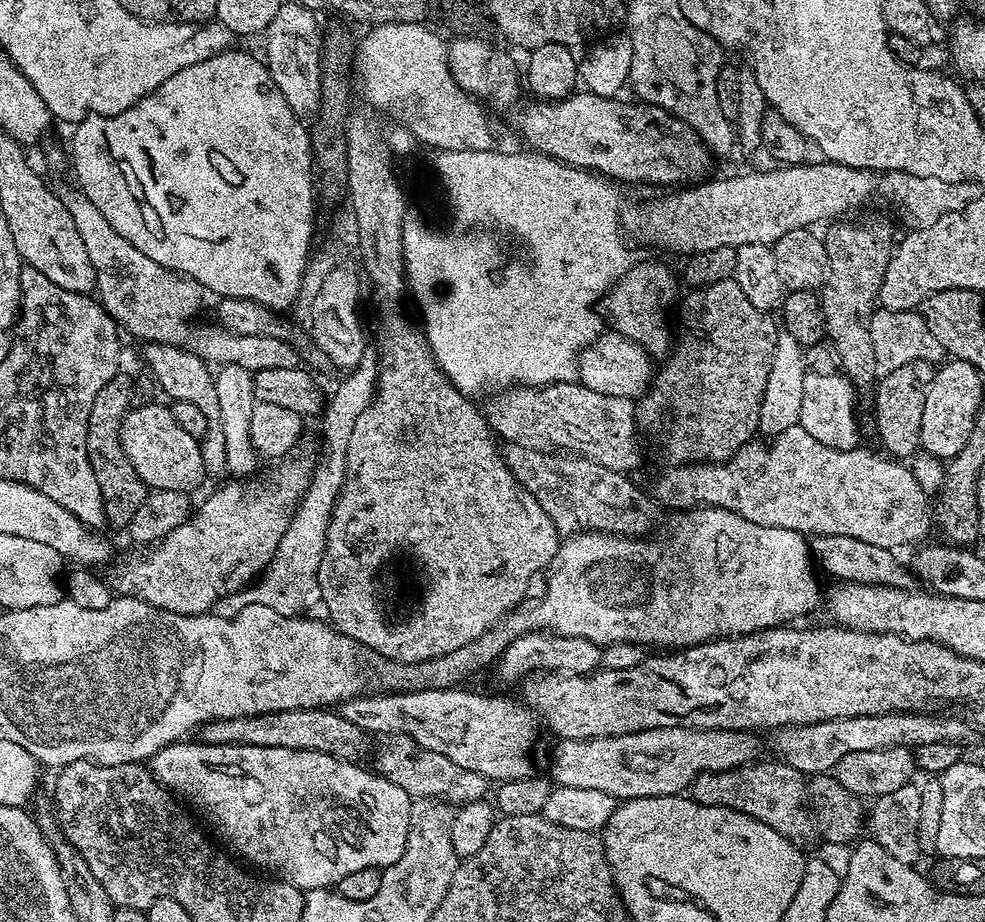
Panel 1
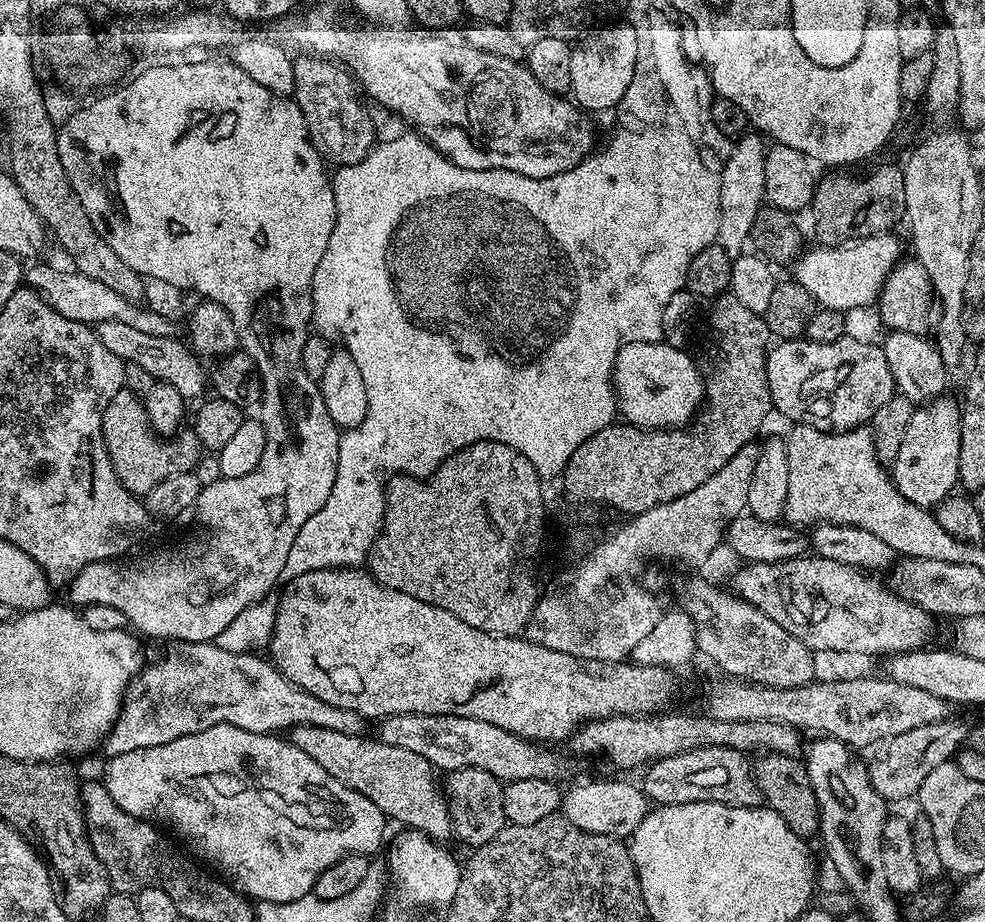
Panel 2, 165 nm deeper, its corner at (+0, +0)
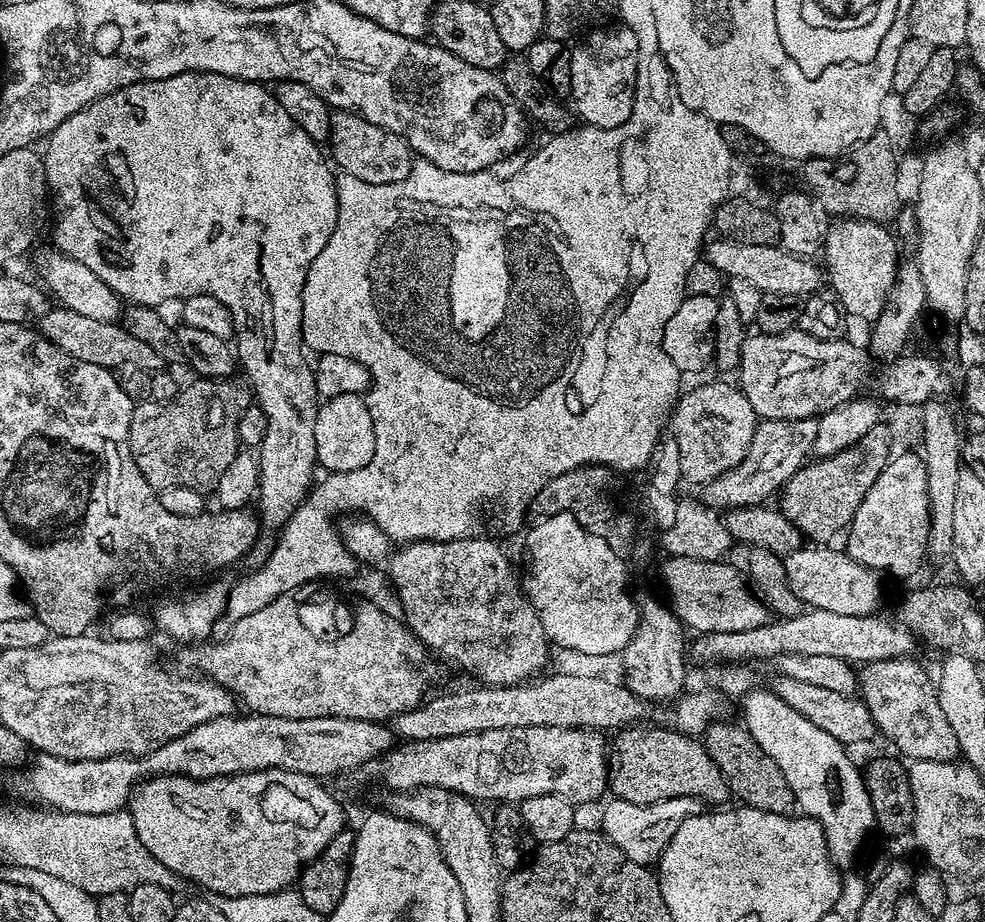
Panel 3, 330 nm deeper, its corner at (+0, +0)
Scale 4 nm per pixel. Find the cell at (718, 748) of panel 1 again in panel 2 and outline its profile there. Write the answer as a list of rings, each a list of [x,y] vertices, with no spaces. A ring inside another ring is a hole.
[[[402,714],[383,717],[379,724],[378,738],[383,744],[422,754],[426,762],[444,774],[463,768],[477,768],[494,774],[501,782],[507,782],[518,778],[555,781],[560,772],[555,754],[548,749],[551,747],[523,740],[521,736],[498,726],[490,726],[490,722],[478,722],[478,718],[458,718],[454,714]]]

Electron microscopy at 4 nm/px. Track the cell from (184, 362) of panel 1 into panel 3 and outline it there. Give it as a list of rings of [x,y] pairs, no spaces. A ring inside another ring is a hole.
[[[63,306],[49,307],[48,313],[40,317],[38,330],[50,342],[54,342],[66,354],[74,358],[82,358],[82,362],[94,362],[94,366],[115,369],[126,362],[133,366],[142,366],[142,370],[154,373],[165,367],[165,362],[146,342],[141,342],[130,334],[123,323],[98,322],[95,318],[86,318],[78,314],[78,310],[70,310]]]

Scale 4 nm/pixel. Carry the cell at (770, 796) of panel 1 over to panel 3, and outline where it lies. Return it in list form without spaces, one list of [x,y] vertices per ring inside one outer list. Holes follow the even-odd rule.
[[[629,726],[619,729],[615,733],[616,741],[613,744],[611,741],[608,783],[611,795],[615,799],[635,804],[653,804],[655,800],[692,796],[708,806],[720,806],[725,803],[724,799],[729,799],[728,783],[722,770],[718,770],[714,758],[710,758],[710,754],[704,749],[703,743],[697,737],[686,736],[684,733],[676,731],[675,727],[672,726],[667,726],[668,728],[640,727]]]

